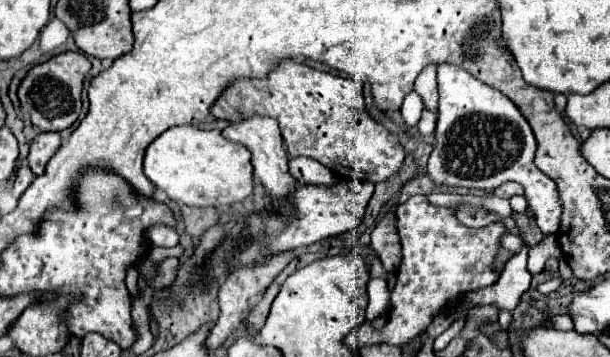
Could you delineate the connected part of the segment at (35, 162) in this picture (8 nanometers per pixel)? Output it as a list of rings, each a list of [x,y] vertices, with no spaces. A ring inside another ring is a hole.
[[[39,133],[33,139],[33,145],[31,145],[27,161],[29,161],[29,167],[31,167],[31,171],[35,175],[41,175],[45,171],[47,161],[55,155],[59,145],[61,145],[59,133]]]

